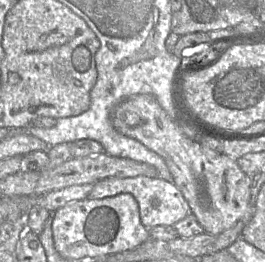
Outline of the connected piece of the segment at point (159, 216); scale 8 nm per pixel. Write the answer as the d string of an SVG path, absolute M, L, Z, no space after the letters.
M107 177L93 184L87 198L102 199L120 193L130 193L134 196L139 206L140 221L147 229L155 226L174 226L191 213L188 202L174 182L159 177Z

